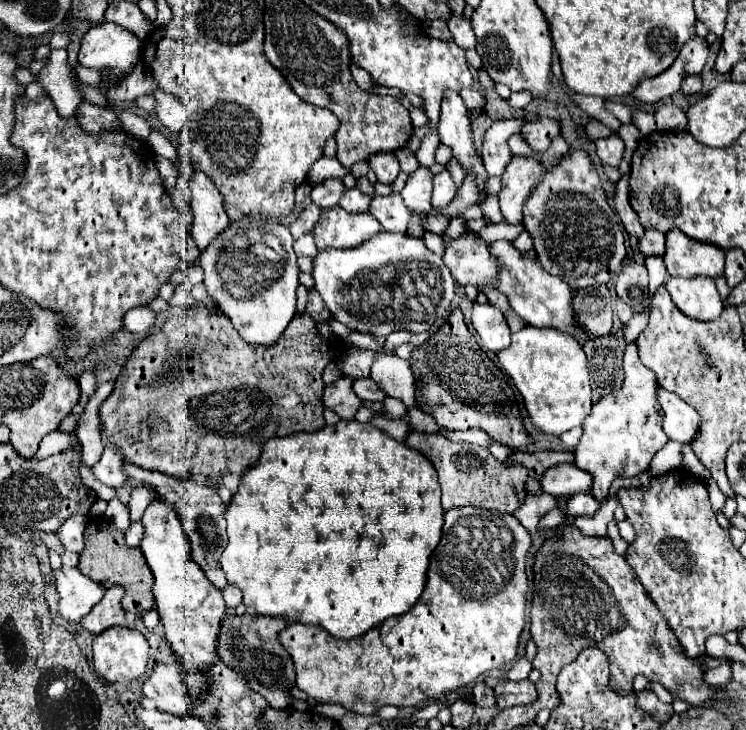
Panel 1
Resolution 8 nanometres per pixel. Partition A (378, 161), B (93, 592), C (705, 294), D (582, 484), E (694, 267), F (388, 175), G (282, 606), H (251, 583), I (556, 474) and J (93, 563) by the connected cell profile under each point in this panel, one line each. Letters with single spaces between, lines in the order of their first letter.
A F
B
C
D I
E
G H
J

